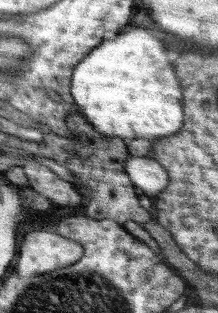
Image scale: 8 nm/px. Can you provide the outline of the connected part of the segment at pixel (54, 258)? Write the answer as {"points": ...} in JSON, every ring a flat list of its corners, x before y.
{"points":[[57,232,26,233,18,253,18,276,24,279,68,267,82,257,83,247]]}

